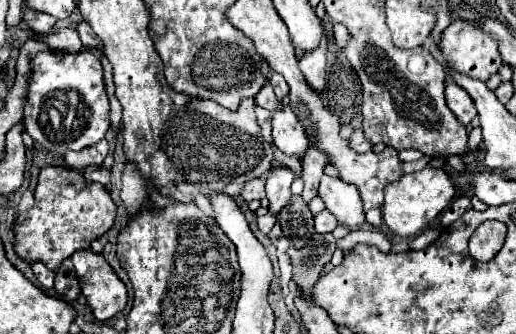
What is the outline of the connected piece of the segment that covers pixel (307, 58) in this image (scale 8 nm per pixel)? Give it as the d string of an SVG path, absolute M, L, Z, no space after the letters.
M323 34L321 44L311 50L305 52L299 60L299 68L305 74L305 80L309 80L309 86L315 88L317 92L323 90L325 86L325 54L327 54L327 34Z

